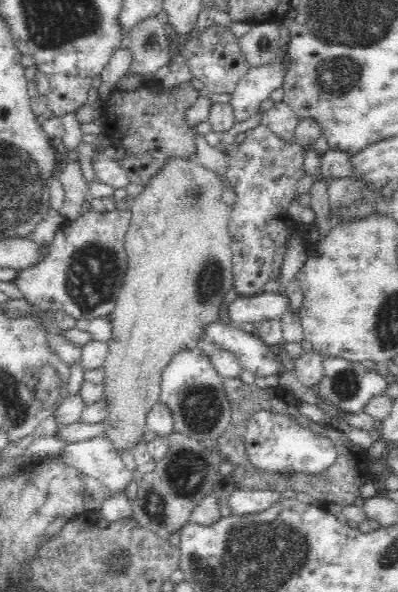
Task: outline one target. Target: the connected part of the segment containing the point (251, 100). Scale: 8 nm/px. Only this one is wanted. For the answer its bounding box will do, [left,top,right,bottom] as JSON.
[229,46,285,123]

